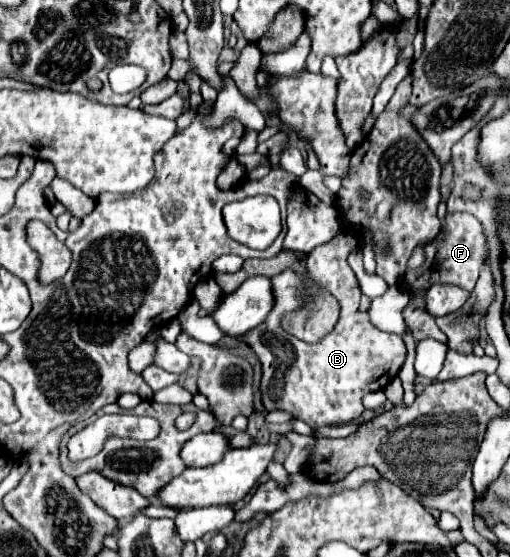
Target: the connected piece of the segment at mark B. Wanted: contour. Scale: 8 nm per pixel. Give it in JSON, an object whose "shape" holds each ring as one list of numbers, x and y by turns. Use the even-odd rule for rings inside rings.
{"shape":[[351,232,337,234,329,244,315,248,307,256,309,276,327,288,336,298,340,307,339,322,321,342,307,344,291,334,287,334,279,320,301,304,303,286,293,270,285,270,272,278,275,304,263,324,239,336,261,362,261,396,267,412,285,410,293,418,307,422,311,428,319,426,339,426,361,418,365,412,361,398,381,388,381,380,395,378,401,370,407,346,401,336,379,330,371,324,369,312,359,312,362,296,358,280,347,262,349,253,357,246,357,238]]}

